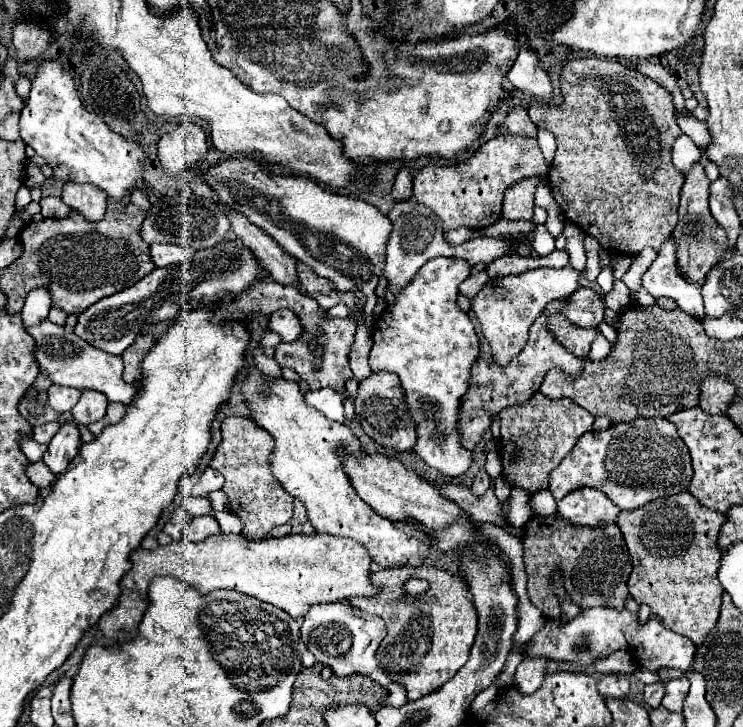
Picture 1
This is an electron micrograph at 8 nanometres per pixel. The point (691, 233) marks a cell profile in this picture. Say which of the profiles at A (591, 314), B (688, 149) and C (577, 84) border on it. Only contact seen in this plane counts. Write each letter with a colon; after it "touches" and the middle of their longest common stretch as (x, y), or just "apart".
A: apart
B: touches (691, 168)
C: touches (678, 207)

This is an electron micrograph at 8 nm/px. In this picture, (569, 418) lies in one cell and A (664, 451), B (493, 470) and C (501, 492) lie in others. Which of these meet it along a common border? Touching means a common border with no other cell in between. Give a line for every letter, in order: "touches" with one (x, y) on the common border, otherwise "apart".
A: touches (565, 456)
B: touches (501, 461)
C: touches (507, 481)

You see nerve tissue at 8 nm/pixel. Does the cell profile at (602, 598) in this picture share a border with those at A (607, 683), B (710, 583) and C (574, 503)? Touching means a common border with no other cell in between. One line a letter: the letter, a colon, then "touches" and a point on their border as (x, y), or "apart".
A: apart
B: touches (630, 558)
C: touches (583, 525)

